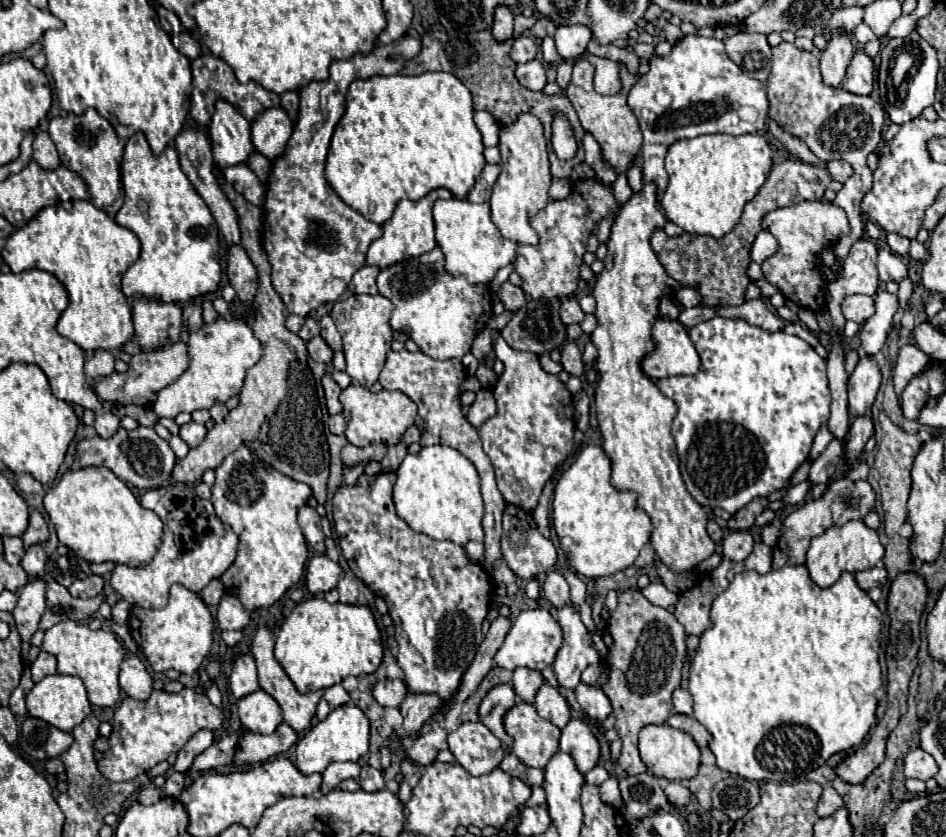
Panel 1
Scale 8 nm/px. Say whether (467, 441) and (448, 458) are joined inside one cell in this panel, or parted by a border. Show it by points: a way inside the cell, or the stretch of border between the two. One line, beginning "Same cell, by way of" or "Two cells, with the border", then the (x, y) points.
Two cells, with the border (421, 447), (445, 445), (459, 451), (474, 464), (480, 476), (480, 493), (484, 500), (484, 514), (482, 517), (482, 529), (484, 530)

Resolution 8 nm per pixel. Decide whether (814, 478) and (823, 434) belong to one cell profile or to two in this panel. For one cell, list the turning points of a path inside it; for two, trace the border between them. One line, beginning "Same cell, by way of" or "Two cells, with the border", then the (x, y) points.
Two cells, with the border (811, 462), (814, 462), (824, 452), (824, 449), (826, 449), (826, 447), (830, 444), (830, 441), (832, 441), (833, 438)

